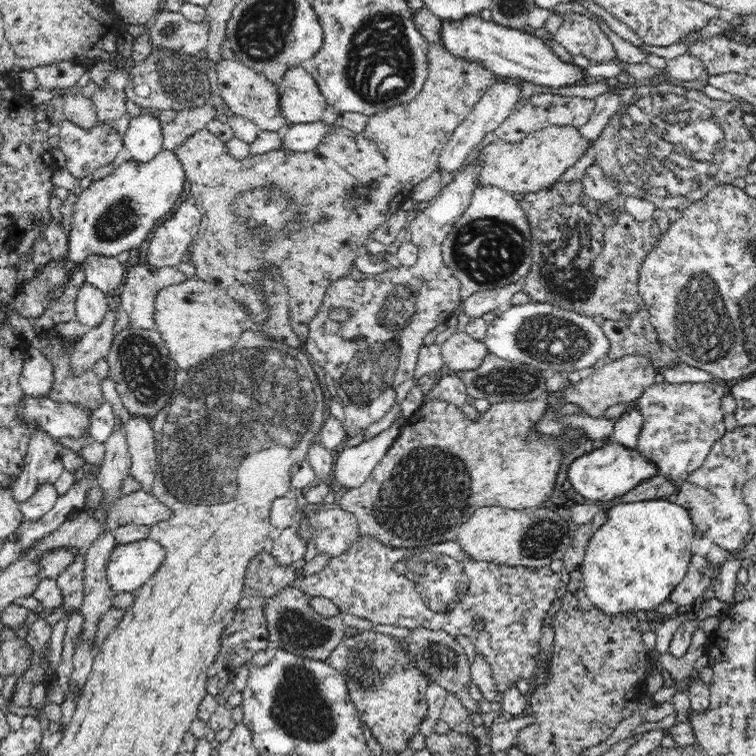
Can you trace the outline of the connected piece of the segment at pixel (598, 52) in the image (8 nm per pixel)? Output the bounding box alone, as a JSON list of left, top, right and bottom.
[554,14,617,63]

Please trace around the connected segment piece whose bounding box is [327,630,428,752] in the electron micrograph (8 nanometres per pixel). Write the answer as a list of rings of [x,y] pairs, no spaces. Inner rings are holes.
[[[371,631],[346,637],[328,657],[327,662],[346,678],[350,698],[358,709],[361,721],[370,727],[372,736],[384,751],[403,752],[412,736],[418,734],[420,722],[428,714],[426,704],[427,678],[414,667],[412,657],[406,658],[396,638]],[[382,660],[388,670],[382,676]],[[374,664],[380,674],[374,674]]]

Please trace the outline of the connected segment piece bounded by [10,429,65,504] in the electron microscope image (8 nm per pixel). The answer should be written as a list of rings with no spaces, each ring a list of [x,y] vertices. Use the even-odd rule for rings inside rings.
[[[38,429],[31,433],[24,468],[10,488],[17,504],[28,502],[40,486],[54,486],[65,471],[59,457],[60,446],[54,443],[54,439]]]

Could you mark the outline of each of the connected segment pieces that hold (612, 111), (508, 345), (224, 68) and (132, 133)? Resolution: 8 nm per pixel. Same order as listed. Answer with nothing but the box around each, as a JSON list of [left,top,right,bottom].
[[578,88,623,152],[484,302,610,373],[215,59,288,132],[122,114,162,163]]

